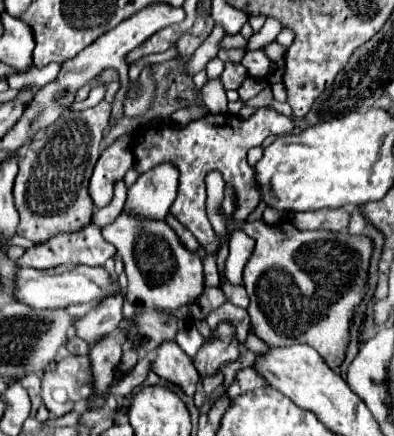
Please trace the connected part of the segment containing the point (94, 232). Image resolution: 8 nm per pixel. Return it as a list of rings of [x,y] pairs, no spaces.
[[[90,222],[84,230],[76,234],[58,234],[56,238],[32,246],[26,254],[16,260],[20,266],[30,268],[54,268],[66,262],[86,264],[86,266],[102,266],[108,258],[116,254],[116,248],[106,242],[100,234],[100,228]]]

